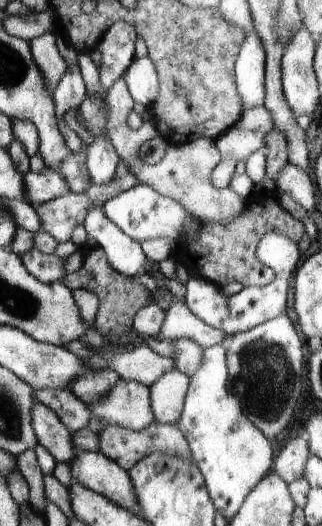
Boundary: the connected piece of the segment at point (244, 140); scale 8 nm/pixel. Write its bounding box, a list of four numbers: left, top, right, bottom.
[216,127,265,161]

